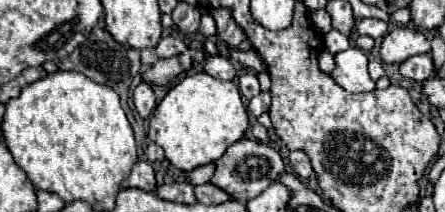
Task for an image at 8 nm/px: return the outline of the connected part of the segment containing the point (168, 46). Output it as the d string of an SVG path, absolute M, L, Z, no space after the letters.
M168 35L168 37L160 39L160 43L156 45L156 55L158 55L160 59L168 59L168 57L174 57L174 55L186 51L186 49L188 49L188 47L186 47L186 43L184 43L182 39L178 39L178 37L174 37L174 35Z

